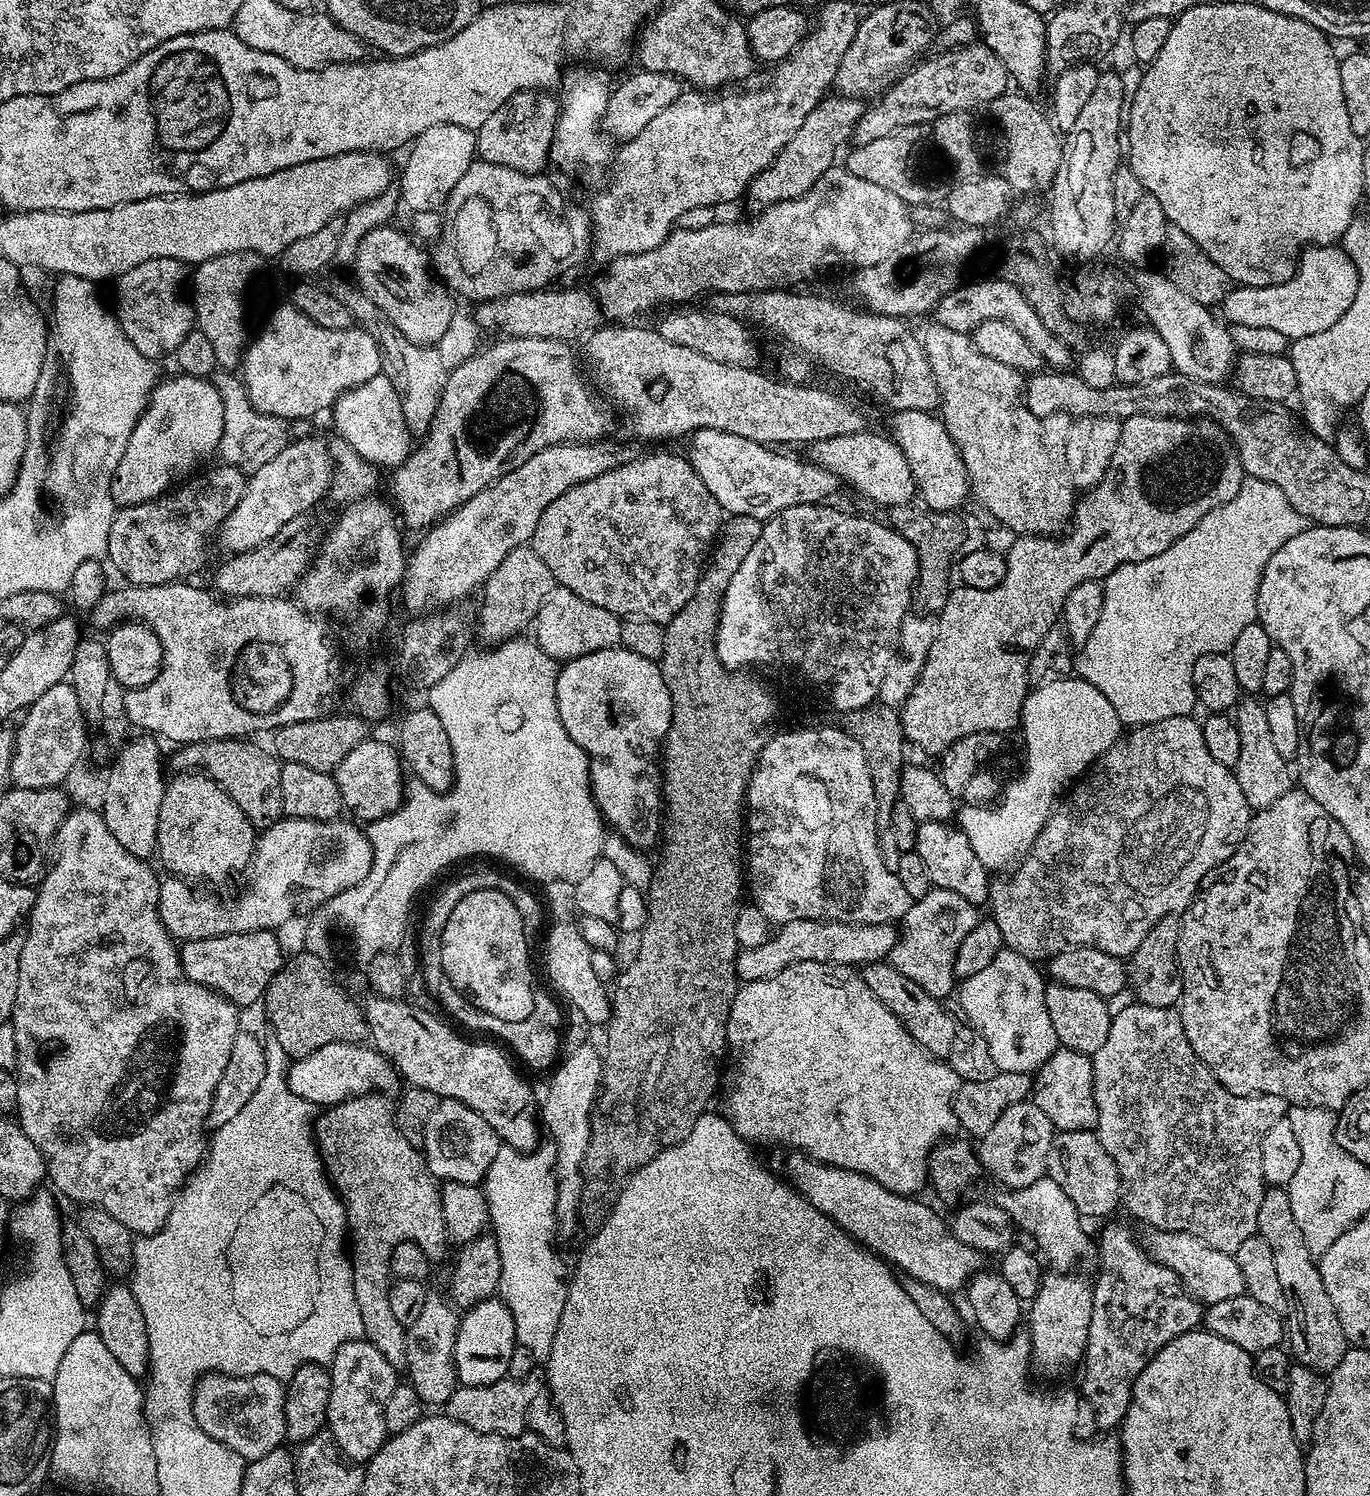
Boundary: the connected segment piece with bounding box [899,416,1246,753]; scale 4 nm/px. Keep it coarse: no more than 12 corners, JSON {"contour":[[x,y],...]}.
{"contour":[[1131,416],[1063,535],[956,586],[899,709],[1007,734],[1066,594],[1162,554],[1245,478],[1210,419]]}

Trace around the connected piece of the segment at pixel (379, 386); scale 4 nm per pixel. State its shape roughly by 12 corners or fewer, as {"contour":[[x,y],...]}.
{"contour":[[383,374],[346,390],[339,439],[381,470],[413,451],[398,390]]}

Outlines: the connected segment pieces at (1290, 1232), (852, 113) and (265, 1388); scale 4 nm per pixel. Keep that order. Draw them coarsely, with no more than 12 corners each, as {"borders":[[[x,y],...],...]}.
{"borders":[[[1265,1187],[1256,1231],[1286,1293],[1295,1363],[1332,1373],[1350,1345],[1287,1187]],[[830,94],[748,184],[750,212],[793,200],[835,165],[863,109]],[[209,1372],[194,1418],[251,1462],[286,1440],[285,1385]]]}

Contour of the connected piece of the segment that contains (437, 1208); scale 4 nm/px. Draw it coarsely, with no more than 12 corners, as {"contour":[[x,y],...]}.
{"contour":[[387,1095],[315,1117],[346,1213],[363,1339],[404,1370],[401,1325],[376,1324],[394,1246],[440,1262],[441,1185]]}

